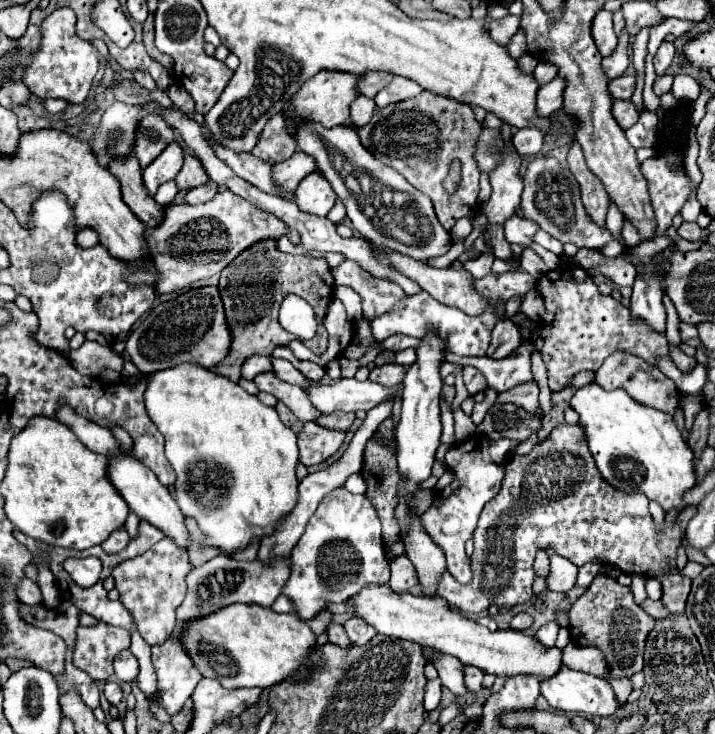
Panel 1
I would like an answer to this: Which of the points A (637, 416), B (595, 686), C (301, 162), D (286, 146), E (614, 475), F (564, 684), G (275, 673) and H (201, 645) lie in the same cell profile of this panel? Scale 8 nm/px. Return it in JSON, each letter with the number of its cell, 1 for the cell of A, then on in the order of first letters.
{"A":1,"B":2,"C":3,"D":4,"E":1,"F":2,"G":5,"H":5}

